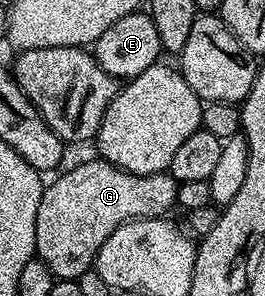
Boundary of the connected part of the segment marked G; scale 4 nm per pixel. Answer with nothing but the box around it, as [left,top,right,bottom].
[36,158,179,280]

